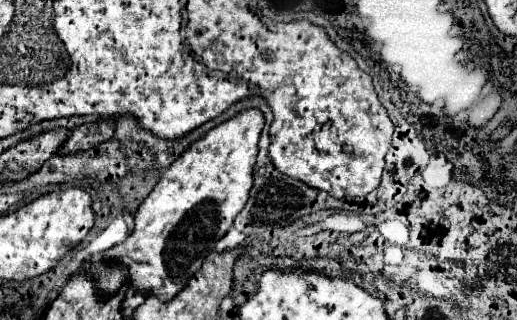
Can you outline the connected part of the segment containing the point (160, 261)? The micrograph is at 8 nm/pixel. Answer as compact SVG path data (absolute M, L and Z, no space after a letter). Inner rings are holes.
M252 107L252 109L240 111L232 119L220 123L218 127L210 129L204 137L194 141L184 151L184 155L180 155L172 163L172 167L168 167L162 173L152 193L138 207L130 237L124 243L104 253L98 253L90 259L90 273L94 275L98 283L98 291L102 295L110 295L116 289L120 289L122 283L130 281L134 289L142 293L152 293L158 299L168 301L188 283L188 279L202 267L204 257L214 249L218 239L222 239L226 231L232 227L234 217L244 209L244 203L248 201L262 127L264 127L264 115L260 109Z

